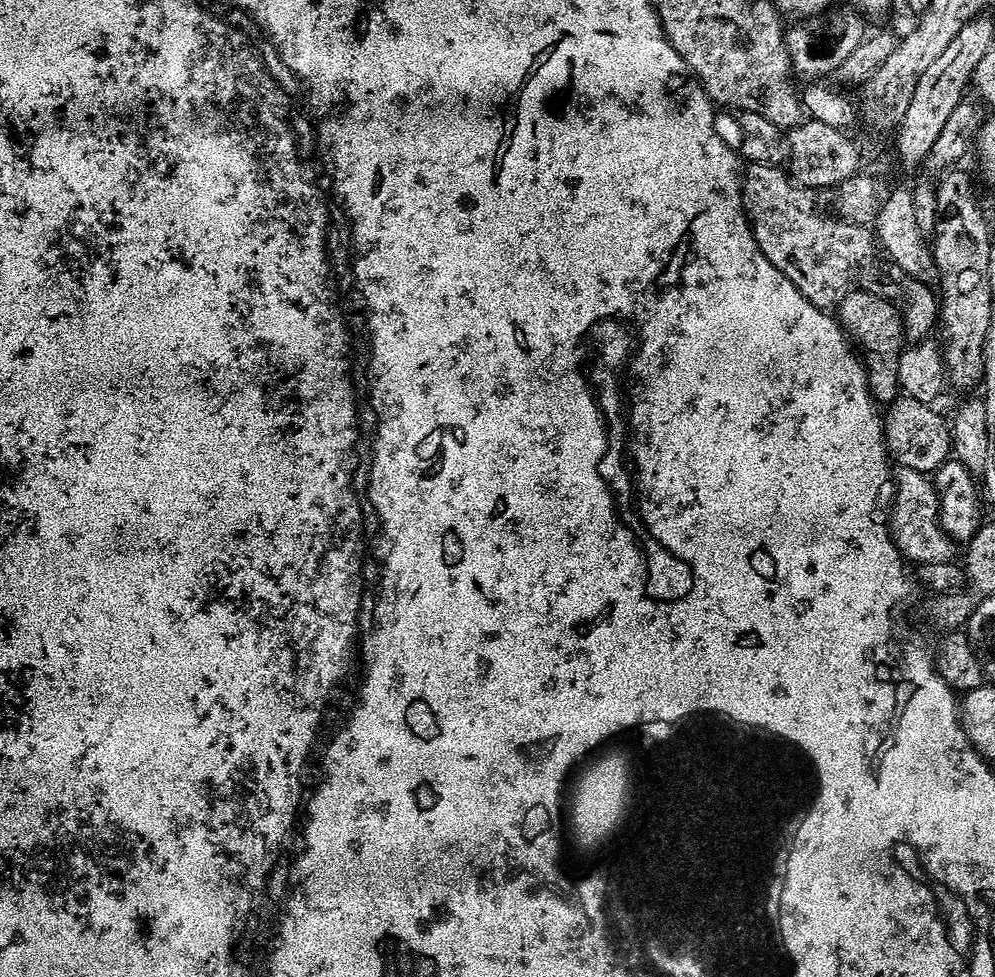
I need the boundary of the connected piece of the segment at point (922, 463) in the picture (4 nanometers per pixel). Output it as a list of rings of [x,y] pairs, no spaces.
[[[897,395],[883,413],[884,440],[888,443],[888,454],[904,470],[931,474],[938,466],[945,464],[953,455],[952,433],[949,421],[943,420],[930,404],[918,402],[918,398]]]

